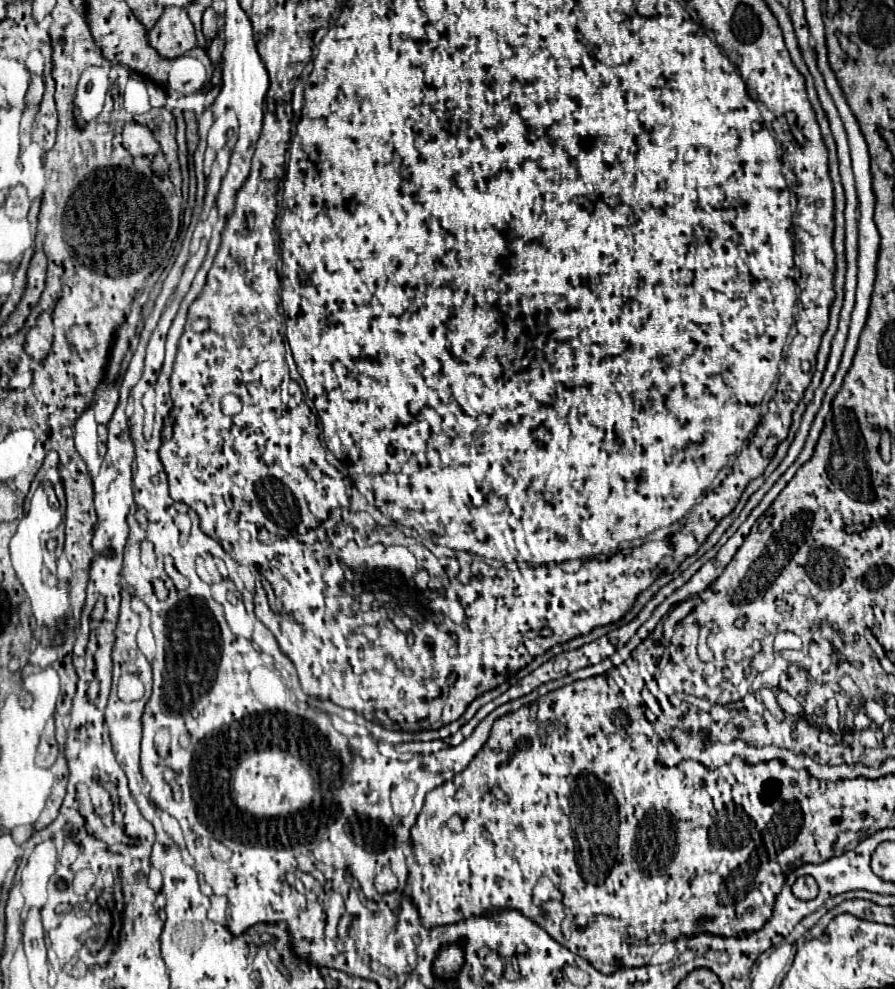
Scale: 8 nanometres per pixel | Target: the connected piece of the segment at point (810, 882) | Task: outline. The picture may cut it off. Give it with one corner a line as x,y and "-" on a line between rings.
804,875
804,877
796,879
796,883
792,885
792,893
796,895
796,899
808,901
808,899
814,899
816,897
818,885
816,885
816,881
810,875

